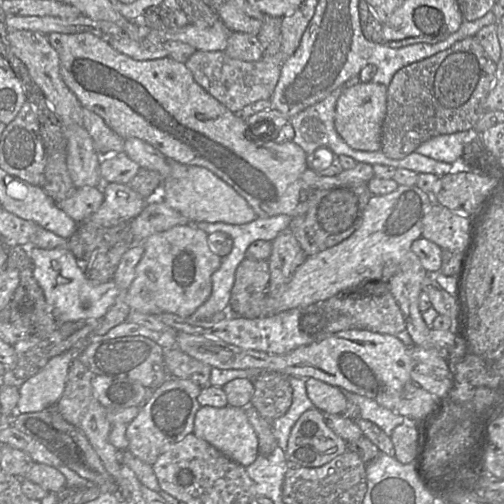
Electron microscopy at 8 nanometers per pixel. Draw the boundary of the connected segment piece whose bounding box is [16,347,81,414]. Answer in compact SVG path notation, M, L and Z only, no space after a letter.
M72 347L50 359L38 373L28 378L19 388L17 413L53 408L64 392L69 367L80 353L80 350Z

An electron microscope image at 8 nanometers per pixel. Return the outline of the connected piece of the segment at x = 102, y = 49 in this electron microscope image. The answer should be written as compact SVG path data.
M53 32L48 34L47 37L51 45L58 52L60 58L60 73L65 84L75 94L84 108L99 115L123 140L133 137L142 139L153 145L165 156L180 164L186 166L199 166L208 169L242 196L254 210L258 218L270 218L276 215L287 215L293 218L307 210L307 193L312 190L309 189L302 180L302 174L308 168L307 154L303 149L293 141L277 143L275 141L253 141L248 139L246 121L240 119L235 113L231 112L226 106L201 87L195 81L191 71L185 63L178 62L171 57L155 60L134 60L133 58L116 51L108 42L87 32L74 34Z

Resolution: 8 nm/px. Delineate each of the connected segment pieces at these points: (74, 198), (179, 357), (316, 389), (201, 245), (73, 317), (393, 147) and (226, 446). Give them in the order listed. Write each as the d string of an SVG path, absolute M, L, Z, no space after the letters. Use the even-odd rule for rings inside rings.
M84 186L76 188L71 196L57 203L57 206L78 224L86 221L104 201L101 187Z
M177 347L164 350L164 363L170 376L188 379L201 388L211 385L212 367L189 356Z
M312 377L305 384L307 395L317 409L332 414L345 412L348 400L338 387Z
M194 223L177 225L155 233L144 241L144 253L135 268L135 278L125 293L131 311L148 315L172 313L191 316L210 296L211 276L221 265L221 258L208 243L208 235Z
M27 247L33 276L41 287L46 302L58 323L102 319L115 304L120 289L113 279L105 283L89 280L81 263L68 248L42 249Z
M470 36L457 41L446 50L398 70L387 90L380 150L390 159L403 159L435 136L472 131L487 112L485 101L494 84L496 69L497 63L490 59L477 38Z
M200 405L195 415L192 433L245 468L251 465L258 456L258 438L250 425L245 408L230 405L220 408Z

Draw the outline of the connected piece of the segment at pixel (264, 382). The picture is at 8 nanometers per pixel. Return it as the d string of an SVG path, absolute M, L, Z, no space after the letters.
M261 372L251 381L254 393L250 405L271 423L282 417L292 404L289 377L276 372Z

